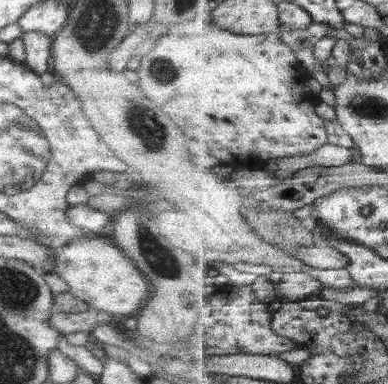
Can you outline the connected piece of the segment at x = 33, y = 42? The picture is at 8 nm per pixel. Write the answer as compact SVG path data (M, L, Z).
M31 31L22 33L20 37L25 55L22 63L38 77L49 71L50 36Z

